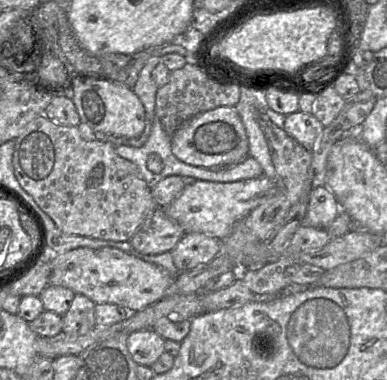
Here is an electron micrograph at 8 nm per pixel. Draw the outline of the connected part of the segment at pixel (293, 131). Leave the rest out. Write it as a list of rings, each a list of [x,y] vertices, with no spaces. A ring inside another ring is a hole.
[[[301,111],[286,115],[283,127],[288,135],[308,150],[313,148],[324,128],[315,116]]]

